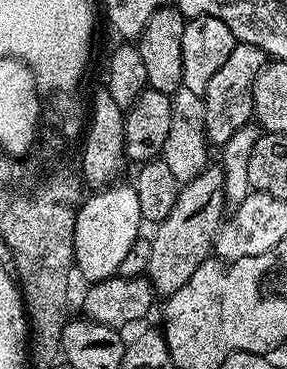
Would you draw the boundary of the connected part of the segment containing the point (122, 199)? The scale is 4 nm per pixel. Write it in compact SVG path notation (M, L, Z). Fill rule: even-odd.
M111 183L104 189L91 192L78 209L74 229L74 263L77 272L87 277L87 282L115 276L126 252L140 236L138 225L143 224L140 199L136 199L133 184L122 184Z

